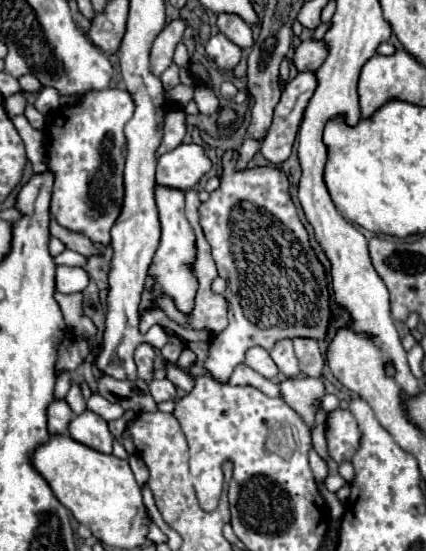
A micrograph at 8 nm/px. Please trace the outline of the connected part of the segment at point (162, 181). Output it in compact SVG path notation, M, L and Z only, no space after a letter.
M181 144L159 158L155 182L159 186L185 192L193 188L201 180L201 176L209 172L209 168L211 168L211 160L207 158L201 146Z

